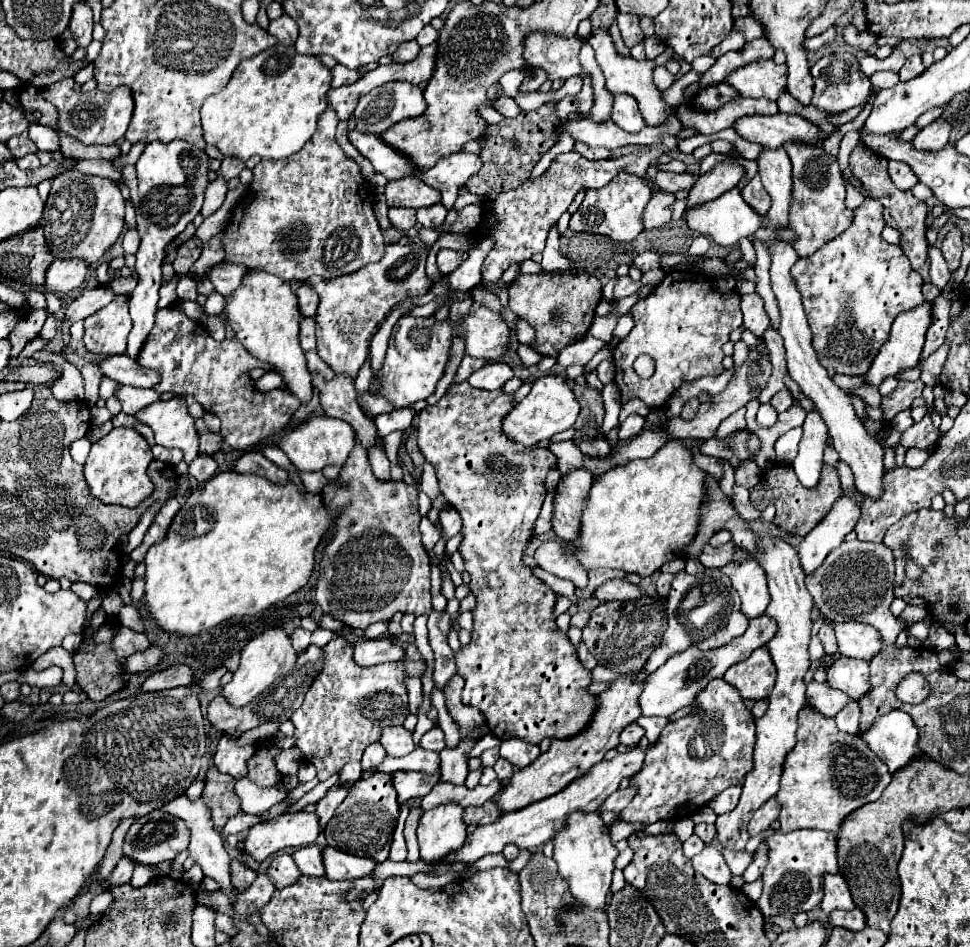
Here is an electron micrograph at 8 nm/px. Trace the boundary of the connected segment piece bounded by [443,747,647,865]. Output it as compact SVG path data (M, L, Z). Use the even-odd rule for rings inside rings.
M633 749L629 753L619 753L615 759L611 761L601 761L597 763L585 777L573 781L565 791L547 797L545 801L537 801L521 811L513 811L513 813L505 813L503 817L499 817L495 823L489 825L479 825L465 841L465 845L461 849L457 849L457 853L453 853L453 857L449 857L449 861L443 861L445 865L451 863L465 863L465 865L473 865L477 859L481 859L483 855L489 853L501 853L505 845L513 843L519 849L535 849L539 845L543 845L545 841L549 841L555 831L559 831L565 825L565 819L573 813L573 811L583 811L583 813L591 813L597 811L597 807L617 791L621 779L635 775L641 767L643 767L643 759L645 759L647 749Z

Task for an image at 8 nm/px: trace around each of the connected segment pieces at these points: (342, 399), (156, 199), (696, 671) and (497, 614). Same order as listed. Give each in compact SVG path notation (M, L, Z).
M313 373L313 385L315 389L319 389L319 395L321 395L319 403L323 411L329 417L337 417L351 423L365 449L369 449L375 443L381 443L375 423L363 413L363 409L357 403L353 379L345 375L339 375L339 377L335 375L331 381L325 381L319 373Z
M173 139L169 143L153 141L145 147L143 155L137 161L137 179L139 179L139 197L141 205L137 211L137 231L141 235L141 247L137 251L135 271L139 275L137 287L129 299L129 311L133 319L133 329L129 333L127 355L137 359L157 313L159 287L161 283L161 263L165 259L165 247L179 235L183 229L193 223L195 215L203 207L205 189L209 185L209 157L203 149L189 145L187 141Z
M763 615L763 617L755 617L749 621L747 631L741 637L735 637L729 645L723 645L721 649L711 649L711 651L697 651L697 647L689 647L681 653L675 653L673 657L669 657L655 673L651 673L645 681L643 693L639 695L639 707L643 711L643 715L657 715L657 717L671 717L675 711L687 707L693 703L695 695L711 681L717 677L723 677L725 671L739 663L745 661L755 649L765 647L765 641L769 641L769 637L773 637L773 633L777 633L777 623Z
M459 383L459 385L451 385L447 389L447 393L443 395L443 399L439 399L435 405L427 405L421 413L419 413L419 449L423 453L423 457L435 467L435 473L437 473L437 479L439 479L439 487L441 487L441 493L445 495L447 503L451 507L455 507L463 519L463 527L461 527L461 535L463 535L463 541L459 545L459 553L465 561L465 569L467 573L471 575L471 583L469 583L469 589L471 593L475 595L475 609L473 609L473 635L471 635L471 641L467 645L463 645L457 653L455 653L455 663L457 663L457 673L465 679L465 687L463 687L463 693L461 693L461 701L465 705L473 705L477 707L487 719L487 725L491 729L491 733L495 737L499 737L501 741L503 739L509 739L509 737L517 737L517 739L523 739L527 743L533 743L537 745L539 739L569 739L577 733L581 733L583 729L589 727L591 719L593 719L593 713L597 711L597 695L591 695L587 693L587 687L591 685L591 671L583 667L583 663L579 661L577 657L577 649L573 647L573 643L569 641L567 635L563 635L555 623L555 615L553 615L553 607L555 607L555 601L557 601L557 595L541 581L533 575L533 571L523 563L523 551L527 549L529 545L529 539L531 539L531 533L535 529L535 521L539 517L539 511L541 511L541 505L543 505L543 499L545 499L545 493L547 493L547 487L545 487L545 479L547 479L547 473L549 469L553 469L557 465L557 457L545 449L545 447L539 447L539 445L533 445L533 447L525 447L525 445L517 445L515 441L509 441L501 429L501 423L503 419L507 417L507 413L513 409L513 395L511 393L503 393L503 391L483 391L483 389L475 389L471 385L465 383Z

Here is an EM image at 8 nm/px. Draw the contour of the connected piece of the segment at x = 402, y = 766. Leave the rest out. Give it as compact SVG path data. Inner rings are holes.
M417 747L413 753L405 757L385 757L381 771L395 773L395 771L423 771L423 773L435 773L439 771L439 753L425 751Z

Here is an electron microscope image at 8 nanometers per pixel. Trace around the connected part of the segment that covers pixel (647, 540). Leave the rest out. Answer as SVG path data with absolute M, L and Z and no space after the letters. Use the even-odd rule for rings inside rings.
M669 441L653 457L637 459L625 467L611 469L593 483L583 511L581 539L577 547L565 543L563 549L565 553L575 555L587 571L611 567L649 577L659 571L663 563L675 557L685 557L685 545L689 545L697 533L697 513L701 509L701 501L705 501L705 481L707 473L695 465L691 449L687 449L681 441Z

